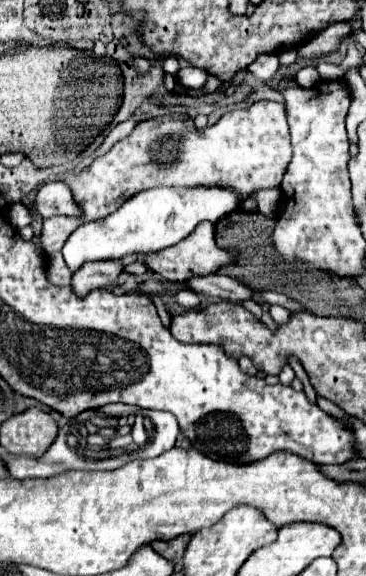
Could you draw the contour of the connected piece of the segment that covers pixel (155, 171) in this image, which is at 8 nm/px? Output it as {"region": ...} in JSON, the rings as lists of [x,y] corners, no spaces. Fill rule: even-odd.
{"region":[[[257,101],[249,109],[229,111],[217,125],[205,129],[197,129],[191,117],[177,115],[137,123],[129,137],[121,139],[109,153],[95,159],[87,171],[65,177],[83,217],[45,219],[41,245],[49,255],[61,251],[71,231],[75,231],[83,219],[103,219],[119,209],[123,201],[149,187],[219,185],[235,189],[243,197],[249,197],[257,189],[279,187],[289,161],[291,141],[285,109],[275,101]]]}

